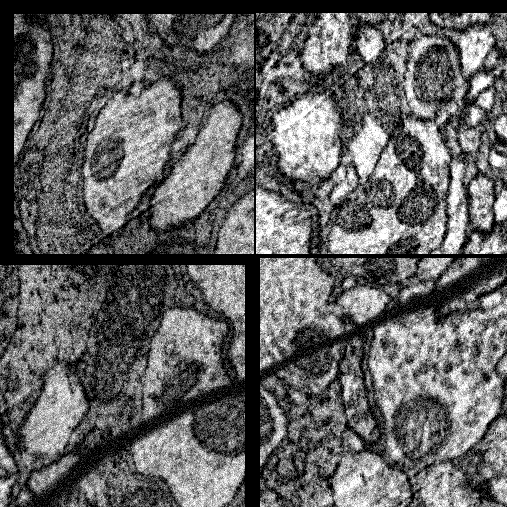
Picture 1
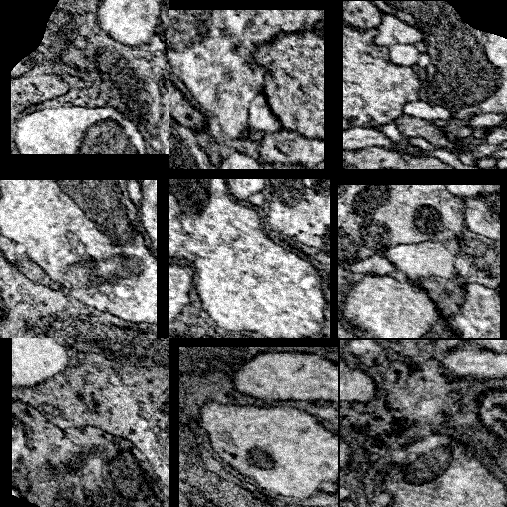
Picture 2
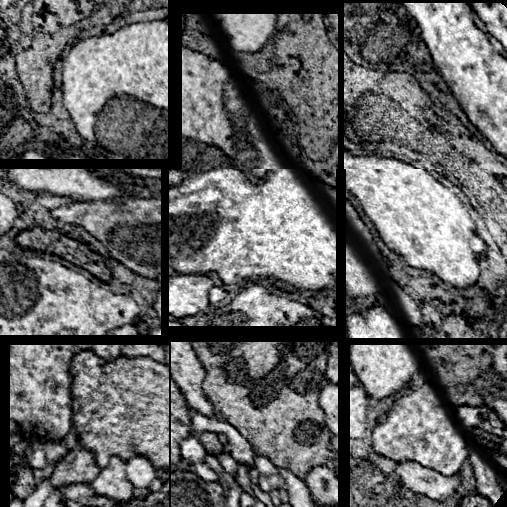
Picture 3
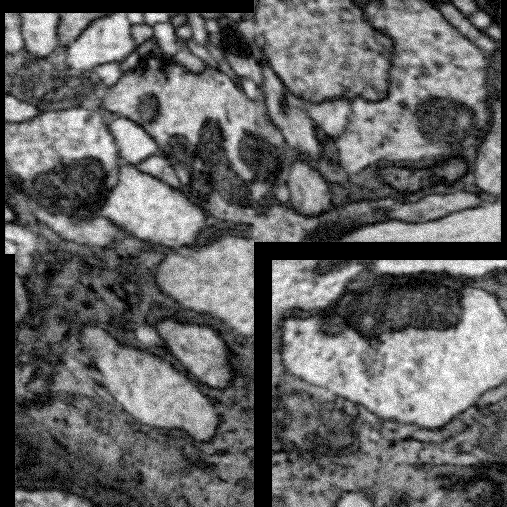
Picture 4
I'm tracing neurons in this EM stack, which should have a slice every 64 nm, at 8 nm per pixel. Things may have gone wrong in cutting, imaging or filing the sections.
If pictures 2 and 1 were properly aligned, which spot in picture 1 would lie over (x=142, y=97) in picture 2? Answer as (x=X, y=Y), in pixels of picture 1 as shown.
(x=305, y=422)

